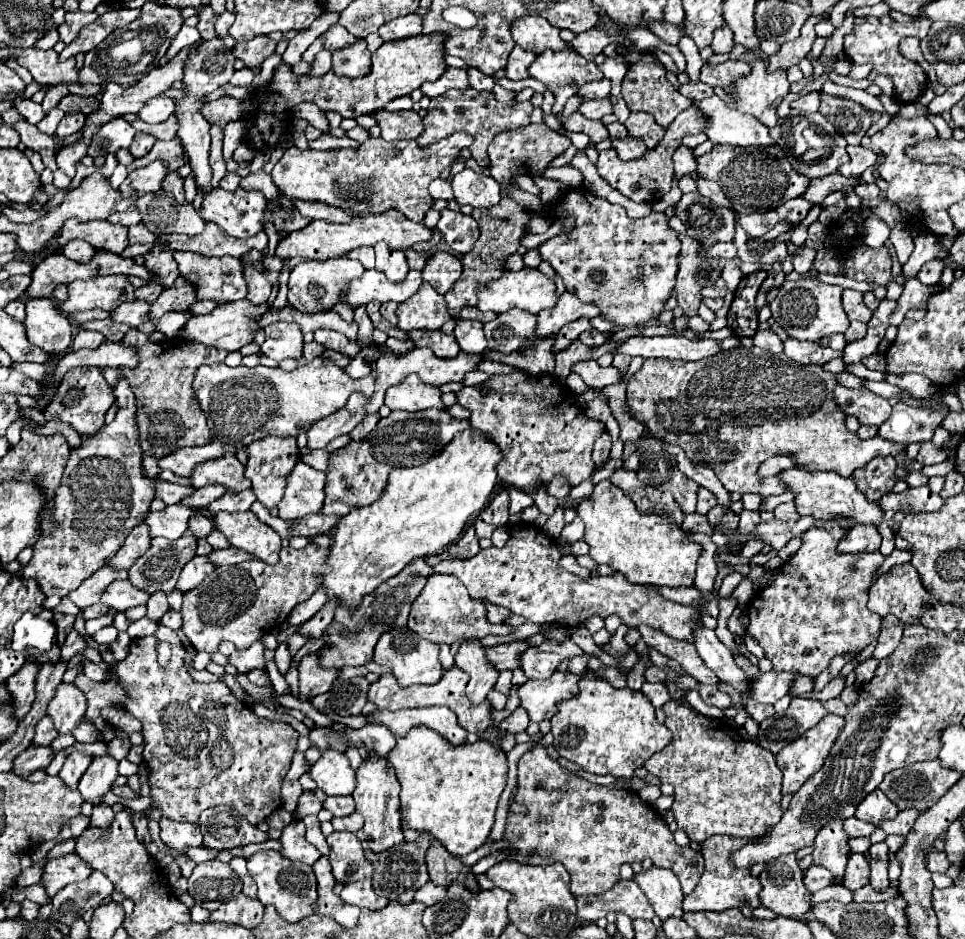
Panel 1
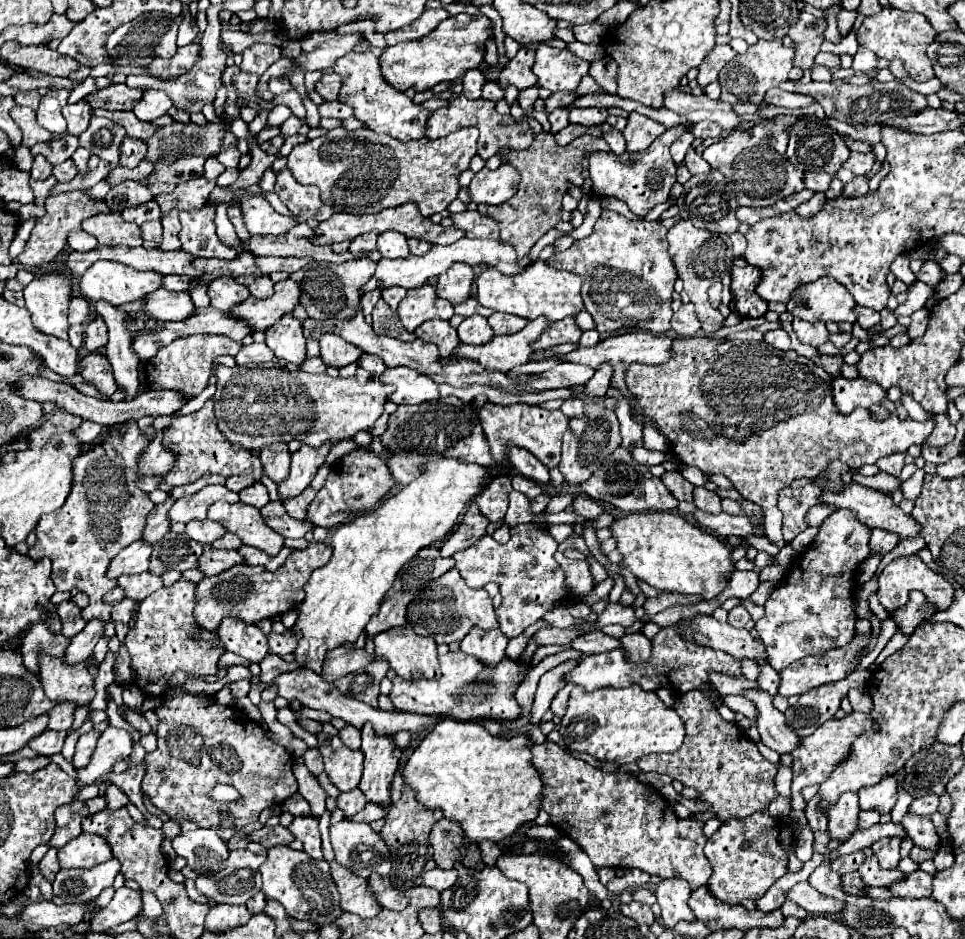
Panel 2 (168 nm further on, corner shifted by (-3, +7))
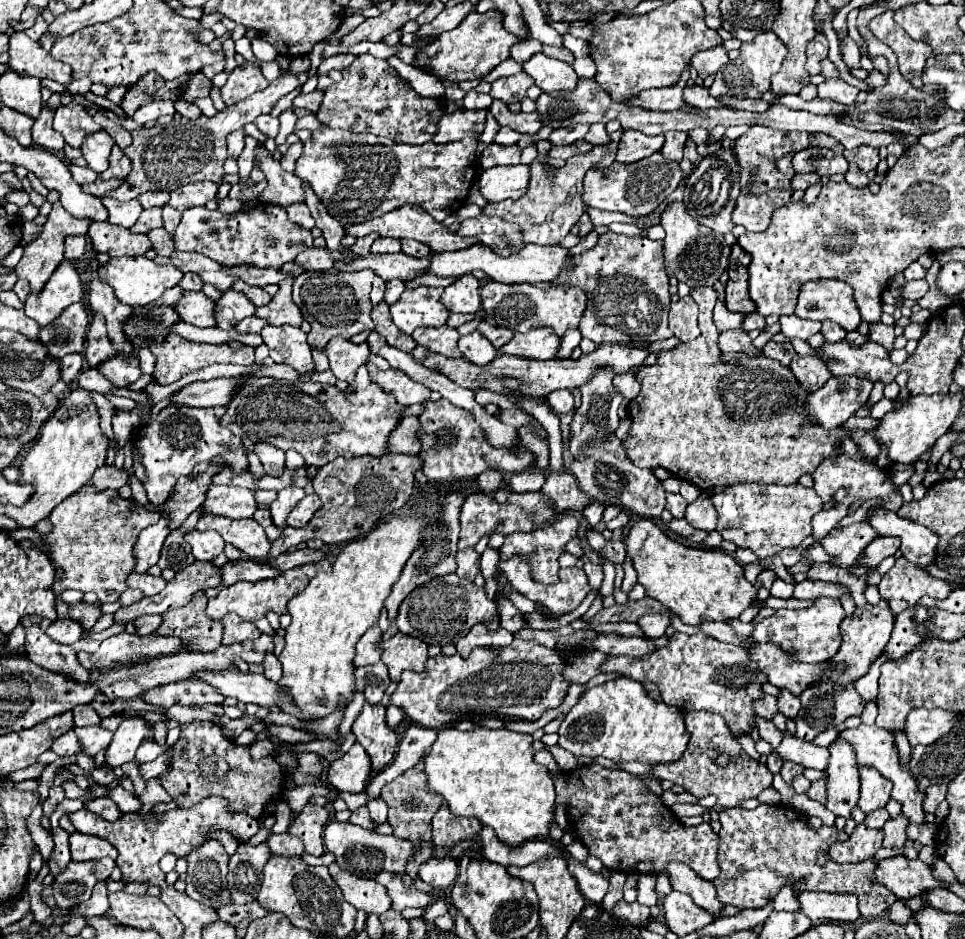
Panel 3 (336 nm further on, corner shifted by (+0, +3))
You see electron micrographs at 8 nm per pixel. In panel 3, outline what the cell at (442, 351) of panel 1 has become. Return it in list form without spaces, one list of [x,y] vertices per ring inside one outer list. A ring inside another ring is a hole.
[[[441,326],[441,328],[419,328],[413,334],[413,340],[421,346],[427,346],[429,350],[443,354],[447,358],[459,358],[461,352],[457,348],[457,340],[459,334],[457,330],[449,328],[449,326]]]

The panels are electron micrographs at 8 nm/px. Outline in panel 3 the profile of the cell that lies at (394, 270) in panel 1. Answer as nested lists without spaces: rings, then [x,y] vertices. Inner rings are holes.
[[[377,238],[371,246],[371,252],[379,252],[379,254],[401,252],[401,242],[395,240],[395,238]]]

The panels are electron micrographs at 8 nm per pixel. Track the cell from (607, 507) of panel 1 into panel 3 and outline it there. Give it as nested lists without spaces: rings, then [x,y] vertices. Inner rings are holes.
[[[637,520],[625,538],[627,556],[633,562],[639,584],[647,588],[647,596],[659,600],[663,606],[679,614],[685,624],[697,626],[701,622],[739,618],[739,614],[755,600],[757,590],[743,576],[741,564],[727,552],[687,548],[669,538],[653,520]]]

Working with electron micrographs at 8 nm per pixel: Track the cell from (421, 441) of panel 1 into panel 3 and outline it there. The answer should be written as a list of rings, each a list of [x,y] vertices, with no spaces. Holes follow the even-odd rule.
[[[445,398],[437,402],[425,402],[423,412],[419,414],[419,442],[423,458],[423,474],[433,480],[449,480],[449,478],[473,478],[487,470],[499,470],[503,474],[517,474],[527,470],[533,464],[533,454],[519,446],[519,450],[497,450],[487,444],[483,430],[475,422],[475,418],[463,408],[453,406]]]

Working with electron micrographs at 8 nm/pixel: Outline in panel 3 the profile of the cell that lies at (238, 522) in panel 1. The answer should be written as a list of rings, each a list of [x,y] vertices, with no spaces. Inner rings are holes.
[[[205,514],[197,522],[197,530],[217,530],[225,542],[233,544],[249,558],[267,558],[271,548],[269,538],[253,518],[231,520],[215,514]]]

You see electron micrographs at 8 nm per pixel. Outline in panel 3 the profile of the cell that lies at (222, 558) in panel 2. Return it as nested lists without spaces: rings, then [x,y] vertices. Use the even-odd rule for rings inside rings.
[[[231,560],[225,566],[221,566],[219,570],[223,570],[223,586],[231,586],[239,580],[257,582],[257,580],[273,578],[273,576],[279,574],[279,570],[275,570],[271,566],[261,566],[253,560],[237,560],[237,562]]]

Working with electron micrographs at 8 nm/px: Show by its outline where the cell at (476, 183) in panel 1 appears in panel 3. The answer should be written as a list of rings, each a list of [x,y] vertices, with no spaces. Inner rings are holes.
[[[517,164],[517,166],[493,166],[489,170],[483,170],[479,176],[479,192],[487,202],[499,202],[499,200],[517,200],[525,194],[529,182],[529,166]]]

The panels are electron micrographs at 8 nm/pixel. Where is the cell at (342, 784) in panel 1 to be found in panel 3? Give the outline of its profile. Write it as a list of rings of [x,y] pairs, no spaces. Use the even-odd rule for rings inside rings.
[[[353,744],[347,754],[333,760],[327,770],[327,780],[335,790],[361,792],[367,788],[371,774],[371,760],[361,744]]]

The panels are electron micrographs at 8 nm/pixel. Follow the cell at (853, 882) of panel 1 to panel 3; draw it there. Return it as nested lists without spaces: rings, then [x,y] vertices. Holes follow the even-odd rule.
[[[893,856],[887,860],[877,862],[875,878],[887,886],[897,898],[913,898],[929,888],[945,886],[933,878],[931,866],[923,864],[921,860],[907,860],[903,856]]]

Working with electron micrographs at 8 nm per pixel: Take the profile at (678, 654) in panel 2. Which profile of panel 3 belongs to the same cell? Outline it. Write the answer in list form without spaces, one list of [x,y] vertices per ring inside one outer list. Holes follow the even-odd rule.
[[[675,632],[669,638],[667,646],[657,648],[657,650],[653,650],[651,654],[647,654],[643,658],[609,656],[607,662],[603,662],[603,674],[609,674],[609,672],[619,674],[619,676],[627,676],[627,678],[635,678],[641,684],[645,684],[645,682],[657,684],[663,702],[671,704],[671,706],[677,706],[679,710],[685,710],[685,712],[707,710],[707,712],[715,712],[715,714],[723,716],[723,720],[727,722],[727,726],[733,732],[733,736],[747,734],[753,728],[755,710],[753,710],[751,702],[763,696],[761,684],[767,682],[765,674],[757,668],[755,662],[749,660],[749,654],[741,646],[723,644],[723,642],[719,642],[719,640],[715,640],[715,638],[707,636],[707,634],[693,634],[693,636],[689,636],[689,634],[681,634],[681,632]]]

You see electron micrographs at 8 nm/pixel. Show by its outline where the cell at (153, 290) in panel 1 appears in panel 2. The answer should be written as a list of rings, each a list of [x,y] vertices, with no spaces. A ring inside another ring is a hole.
[[[164,276],[164,288],[168,290],[188,290],[190,288],[190,276]]]

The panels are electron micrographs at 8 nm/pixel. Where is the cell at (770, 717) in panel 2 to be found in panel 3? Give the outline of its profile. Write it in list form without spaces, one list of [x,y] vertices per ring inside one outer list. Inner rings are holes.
[[[785,732],[781,744],[773,750],[773,754],[781,756],[783,760],[799,762],[805,768],[815,768],[815,770],[825,770],[827,760],[829,760],[829,750],[821,748],[813,742],[803,742],[801,738]]]

